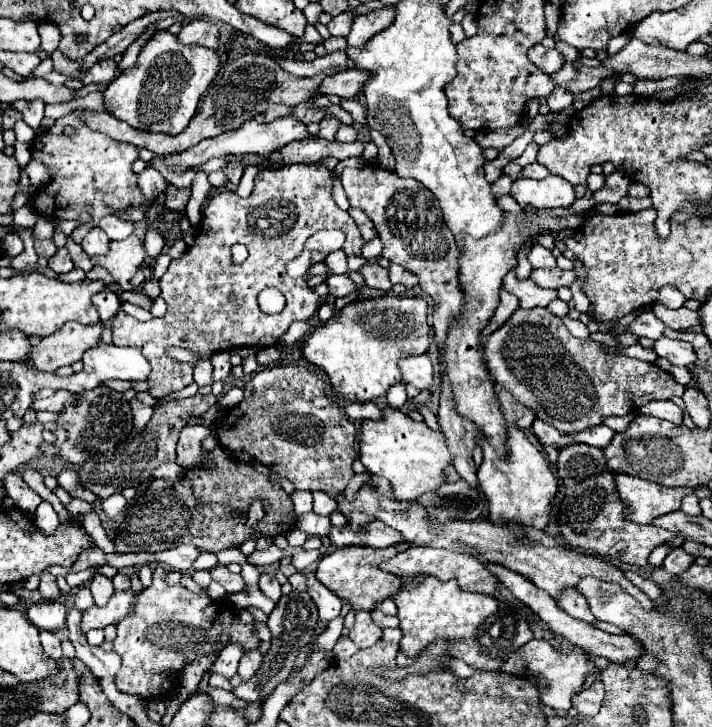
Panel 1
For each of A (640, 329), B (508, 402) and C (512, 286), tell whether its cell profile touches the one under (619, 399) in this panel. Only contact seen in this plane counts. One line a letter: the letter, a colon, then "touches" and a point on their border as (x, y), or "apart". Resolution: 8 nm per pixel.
A: apart
B: touches (518, 401)
C: touches (534, 306)

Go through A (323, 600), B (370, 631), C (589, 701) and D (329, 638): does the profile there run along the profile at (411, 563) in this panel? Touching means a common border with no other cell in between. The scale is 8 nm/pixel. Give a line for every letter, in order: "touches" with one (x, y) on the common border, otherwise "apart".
A: apart
B: apart
C: apart
D: apart

